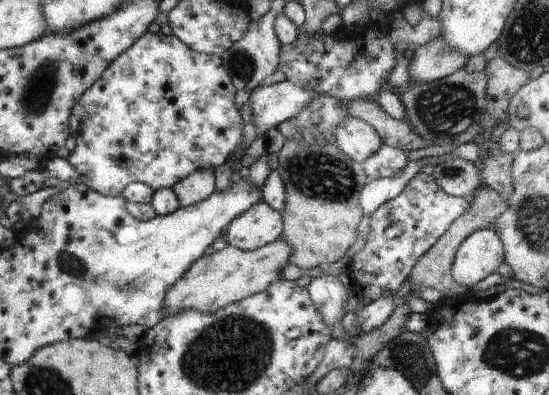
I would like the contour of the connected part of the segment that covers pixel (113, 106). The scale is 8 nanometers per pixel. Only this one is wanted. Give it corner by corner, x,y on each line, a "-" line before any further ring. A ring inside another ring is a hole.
146,31
126,52
117,56
110,63
102,76
88,88
87,92
82,94
80,101
74,106
72,116
70,116
70,128
72,128
73,137
76,138
76,148
70,153
68,160
80,174
81,182
105,195
121,195
124,188
131,183
146,184
154,192
171,188
176,182
189,176
197,169
212,168
215,170
216,167
224,164
230,158
231,153
238,148
242,140
242,114
234,105
236,91
232,80
230,80
230,75
220,62
220,58
204,53
198,54
172,34
167,36
163,35
162,32
153,34

